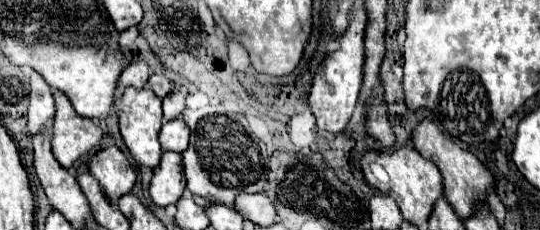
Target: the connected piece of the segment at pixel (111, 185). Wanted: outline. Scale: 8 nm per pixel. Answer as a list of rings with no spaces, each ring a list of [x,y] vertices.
[[[106,147],[92,155],[88,159],[88,171],[96,177],[110,203],[116,203],[122,195],[126,195],[136,181],[130,161],[118,147]]]

